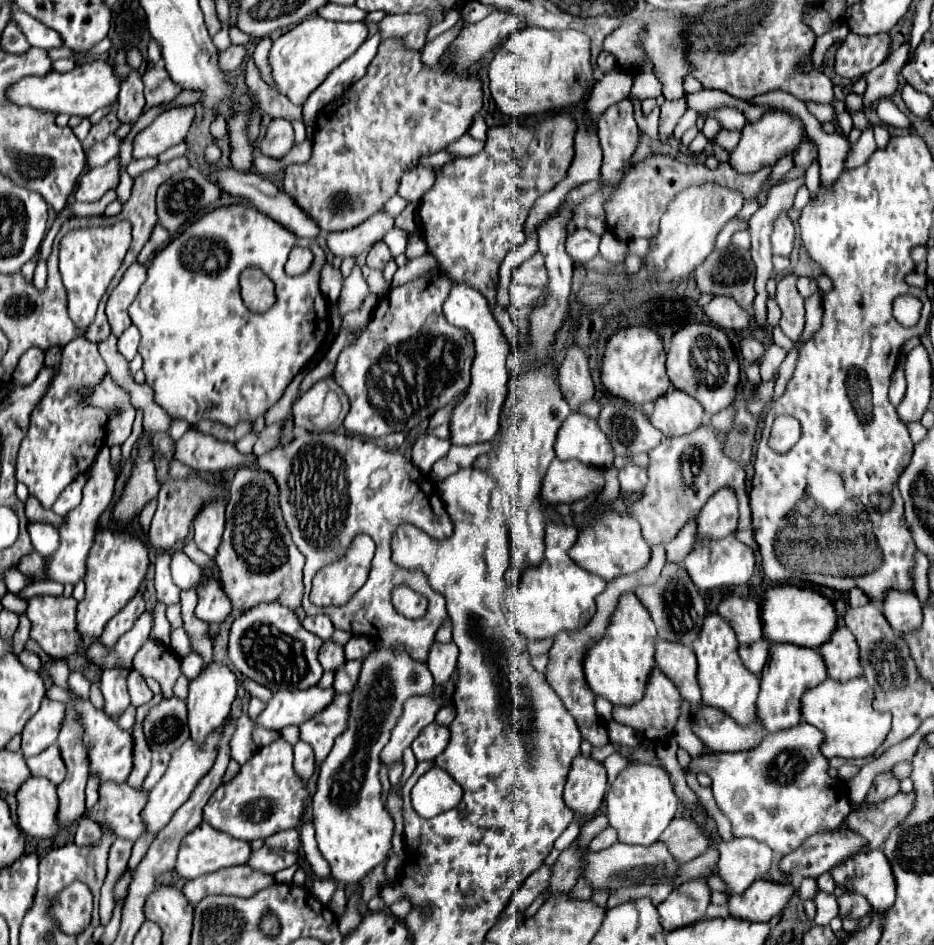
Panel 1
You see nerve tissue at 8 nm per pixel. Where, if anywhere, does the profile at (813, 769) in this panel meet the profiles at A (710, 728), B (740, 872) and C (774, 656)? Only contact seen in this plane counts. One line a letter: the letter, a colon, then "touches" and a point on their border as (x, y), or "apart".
A: touches (737, 750)
B: touches (759, 841)
C: touches (782, 729)

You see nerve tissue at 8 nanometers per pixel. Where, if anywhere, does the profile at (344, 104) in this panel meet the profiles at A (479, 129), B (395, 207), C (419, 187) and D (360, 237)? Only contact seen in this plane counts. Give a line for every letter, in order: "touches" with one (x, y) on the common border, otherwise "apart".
A: touches (471, 123)
B: touches (387, 200)
C: touches (403, 176)
D: touches (356, 225)

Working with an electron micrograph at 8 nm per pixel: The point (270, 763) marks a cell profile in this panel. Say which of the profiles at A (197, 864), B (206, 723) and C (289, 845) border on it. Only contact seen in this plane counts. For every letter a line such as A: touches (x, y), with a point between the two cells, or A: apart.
A: touches (225, 832)
B: apart
C: touches (280, 831)

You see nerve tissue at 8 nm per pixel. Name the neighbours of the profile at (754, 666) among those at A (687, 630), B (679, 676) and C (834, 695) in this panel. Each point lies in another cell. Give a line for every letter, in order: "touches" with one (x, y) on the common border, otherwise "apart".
A: apart
B: apart
C: apart

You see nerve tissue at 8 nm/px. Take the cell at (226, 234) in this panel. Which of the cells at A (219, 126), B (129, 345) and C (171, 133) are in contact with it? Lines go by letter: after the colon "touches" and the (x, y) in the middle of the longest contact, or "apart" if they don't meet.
A: apart
B: touches (140, 334)
C: apart

